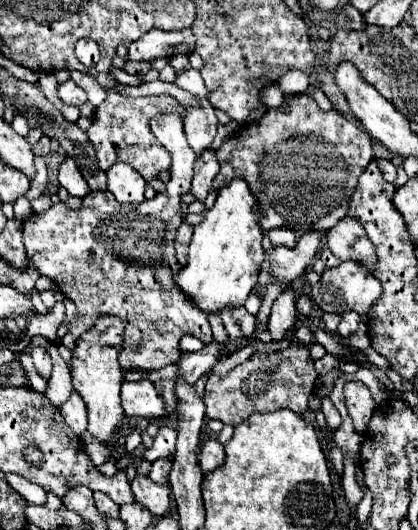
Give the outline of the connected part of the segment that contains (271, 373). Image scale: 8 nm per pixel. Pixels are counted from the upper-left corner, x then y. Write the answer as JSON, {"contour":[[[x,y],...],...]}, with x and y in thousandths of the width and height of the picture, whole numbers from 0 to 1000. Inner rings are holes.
{"contour":[[[699,647],[689,658],[665,666],[608,666],[598,681],[560,692],[536,711],[500,706],[488,734],[493,785],[526,791],[541,802],[565,806],[574,794],[593,791],[608,775],[641,779],[665,772],[699,772],[713,783],[732,775],[737,753],[751,742],[761,708],[742,677],[742,662],[722,647]],[[665,689],[665,700],[656,692]]]}

